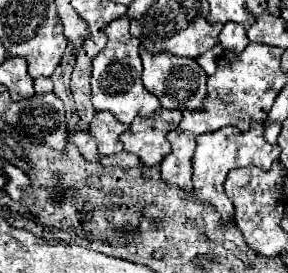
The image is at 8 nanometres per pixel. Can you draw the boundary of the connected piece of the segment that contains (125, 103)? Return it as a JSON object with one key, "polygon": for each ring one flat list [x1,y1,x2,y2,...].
{"polygon":[[128,18,110,22,106,28,106,48,94,58,92,72,92,104,96,110,108,110,122,124,132,124,136,118,150,118,160,108,160,102,150,94,140,80,142,60,140,60,140,42,128,32]]}

